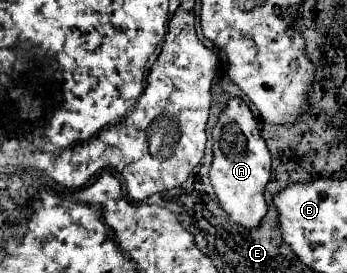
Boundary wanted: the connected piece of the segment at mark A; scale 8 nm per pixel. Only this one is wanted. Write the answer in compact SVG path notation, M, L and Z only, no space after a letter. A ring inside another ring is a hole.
M231 97L219 115L219 121L211 129L213 135L213 163L209 171L215 195L229 215L229 219L247 229L257 227L267 213L267 203L263 199L265 185L271 177L271 155L259 133L257 121L249 105L241 97Z

